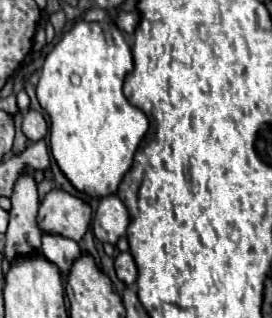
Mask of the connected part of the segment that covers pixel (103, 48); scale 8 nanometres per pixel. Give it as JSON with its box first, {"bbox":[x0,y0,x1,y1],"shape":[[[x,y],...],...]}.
{"bbox":[37,20,149,196],"shape":[[[79,20],[45,56],[37,100],[51,120],[51,154],[71,184],[89,196],[115,194],[149,120],[123,96],[123,80],[133,68],[131,48],[113,24]]]}

